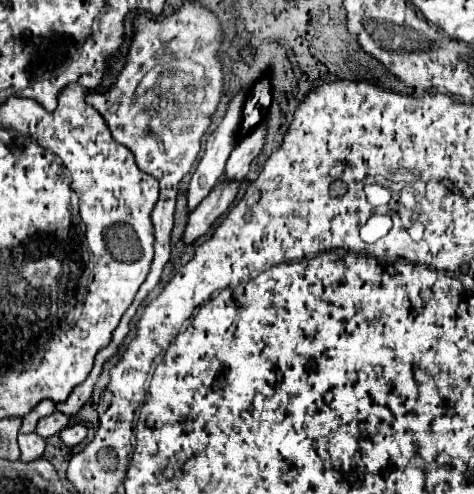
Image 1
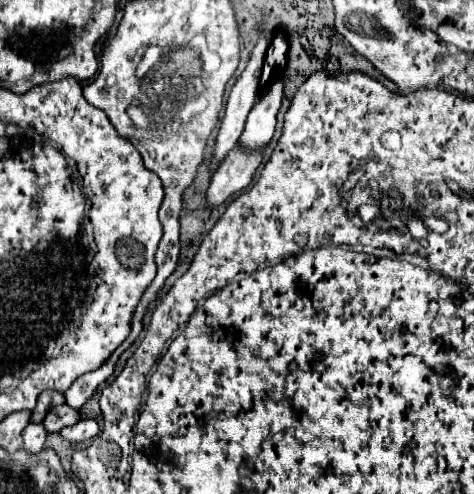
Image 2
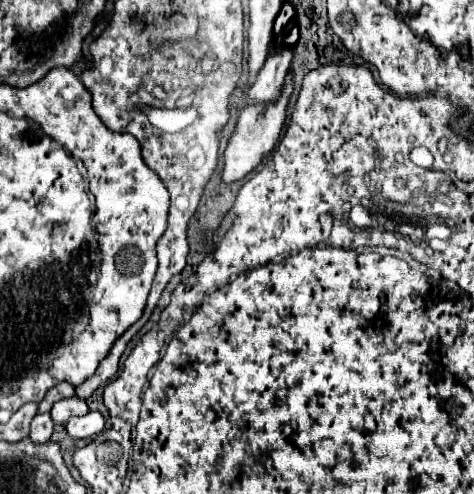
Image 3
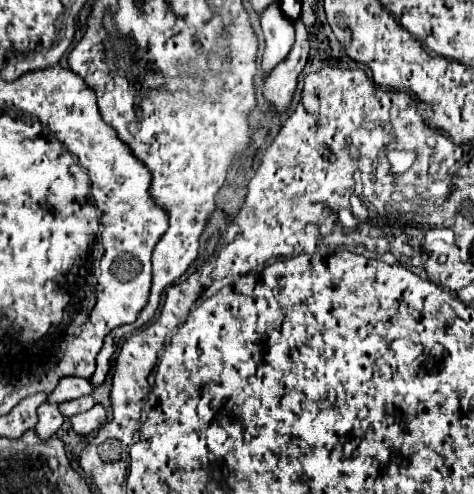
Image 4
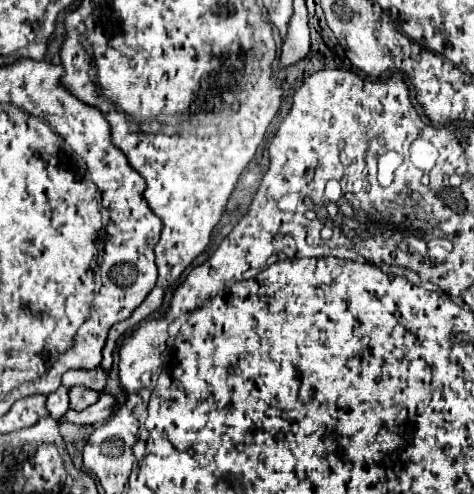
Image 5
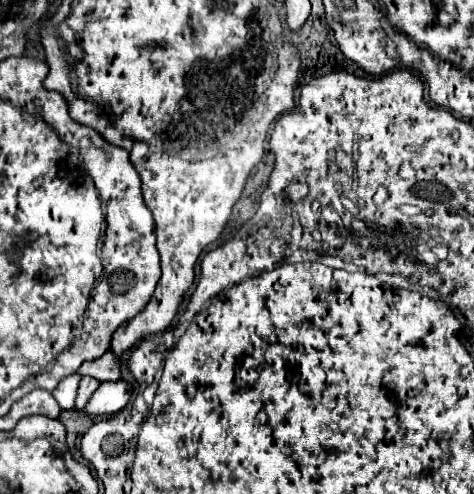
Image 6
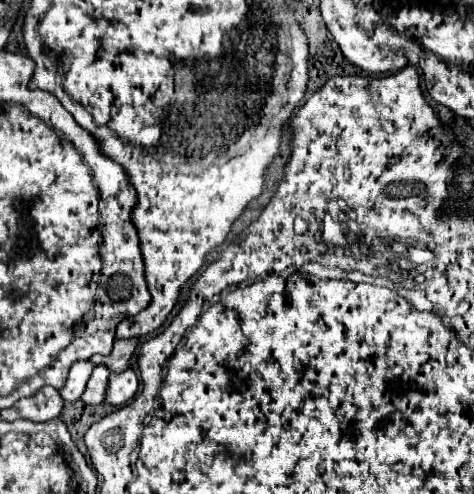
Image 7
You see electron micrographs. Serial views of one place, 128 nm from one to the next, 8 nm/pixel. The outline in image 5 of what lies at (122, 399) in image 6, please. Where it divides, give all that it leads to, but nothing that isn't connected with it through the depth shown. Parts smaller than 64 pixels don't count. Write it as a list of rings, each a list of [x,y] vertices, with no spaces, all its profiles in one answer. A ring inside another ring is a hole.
[[[102,392],[96,404],[88,406],[88,408],[84,408],[84,410],[80,410],[80,412],[76,412],[76,410],[70,408],[70,410],[62,416],[62,420],[90,426],[90,424],[108,420],[108,418],[112,416],[112,412],[114,412],[114,406],[116,406],[116,398],[114,398],[112,394],[108,394],[108,392]]]

